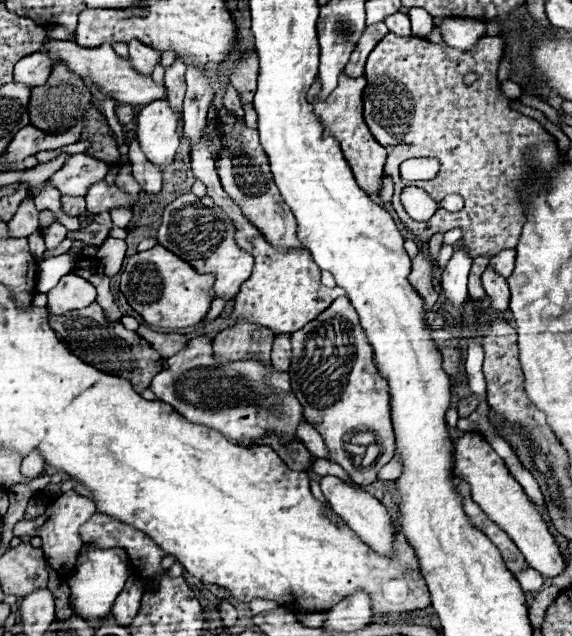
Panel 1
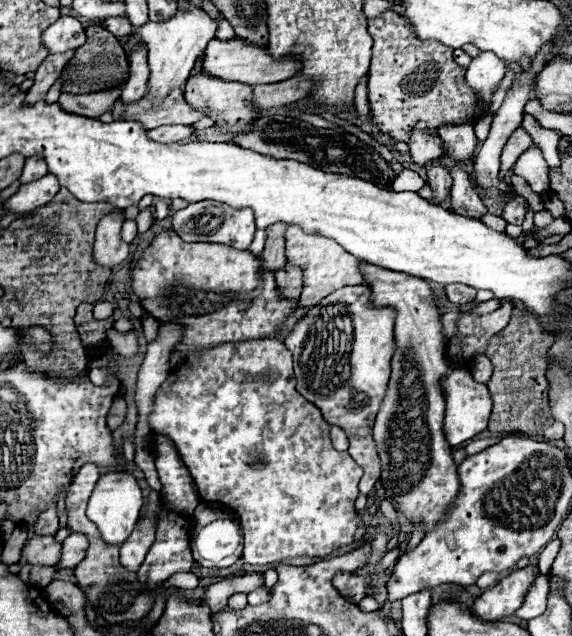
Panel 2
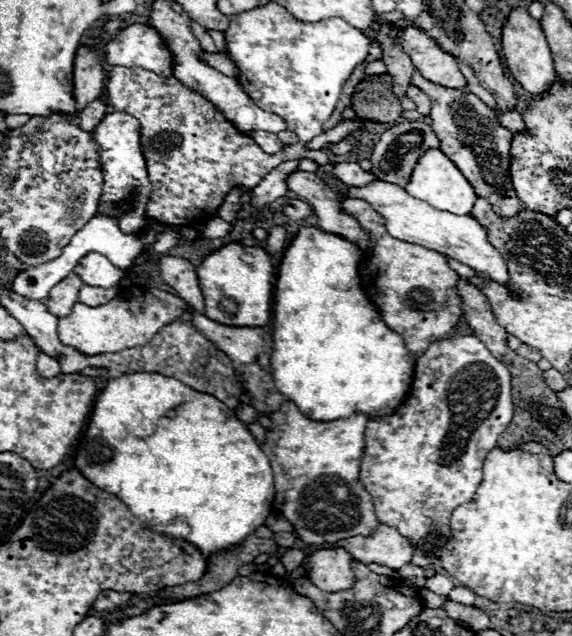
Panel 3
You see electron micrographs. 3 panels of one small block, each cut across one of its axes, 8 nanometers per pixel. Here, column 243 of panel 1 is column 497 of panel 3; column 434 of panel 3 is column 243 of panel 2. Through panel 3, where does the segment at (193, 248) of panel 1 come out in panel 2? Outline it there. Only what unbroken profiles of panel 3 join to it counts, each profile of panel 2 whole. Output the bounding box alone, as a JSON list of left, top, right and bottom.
[172,200,256,250]

